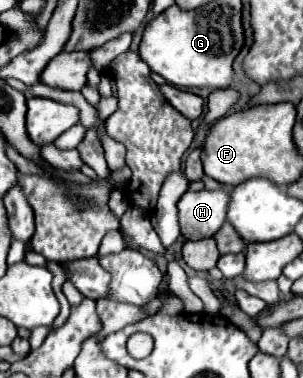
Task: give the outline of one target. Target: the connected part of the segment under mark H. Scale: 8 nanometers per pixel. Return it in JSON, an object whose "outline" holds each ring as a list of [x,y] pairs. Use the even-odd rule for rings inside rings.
{"outline":[[[224,188],[200,190],[200,192],[188,190],[178,202],[182,236],[188,240],[214,236],[226,222],[228,204],[230,204],[230,192]]]}

